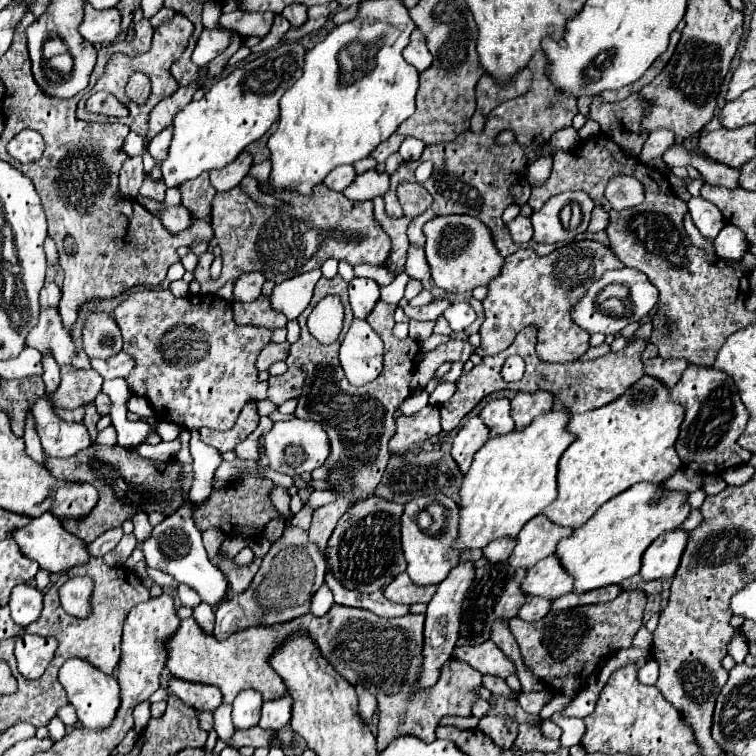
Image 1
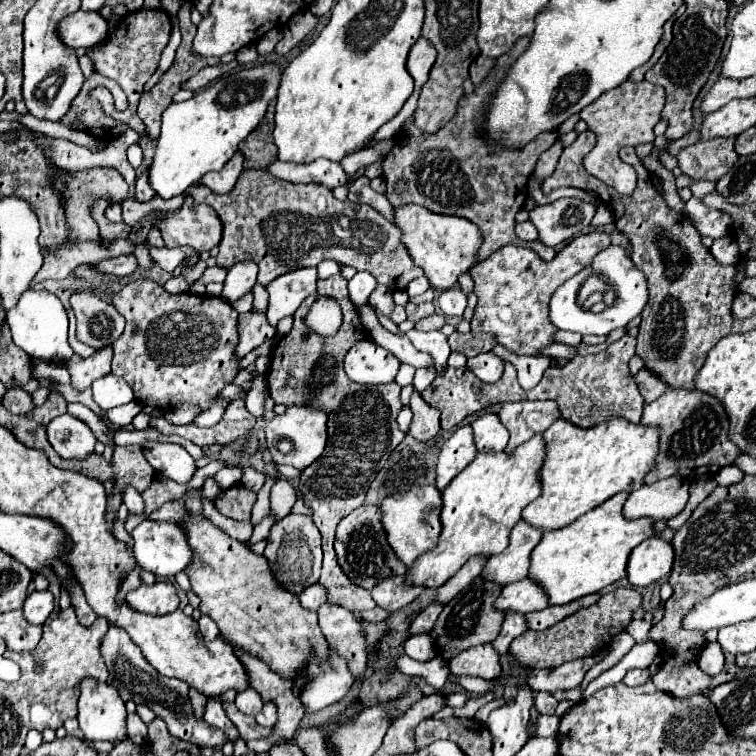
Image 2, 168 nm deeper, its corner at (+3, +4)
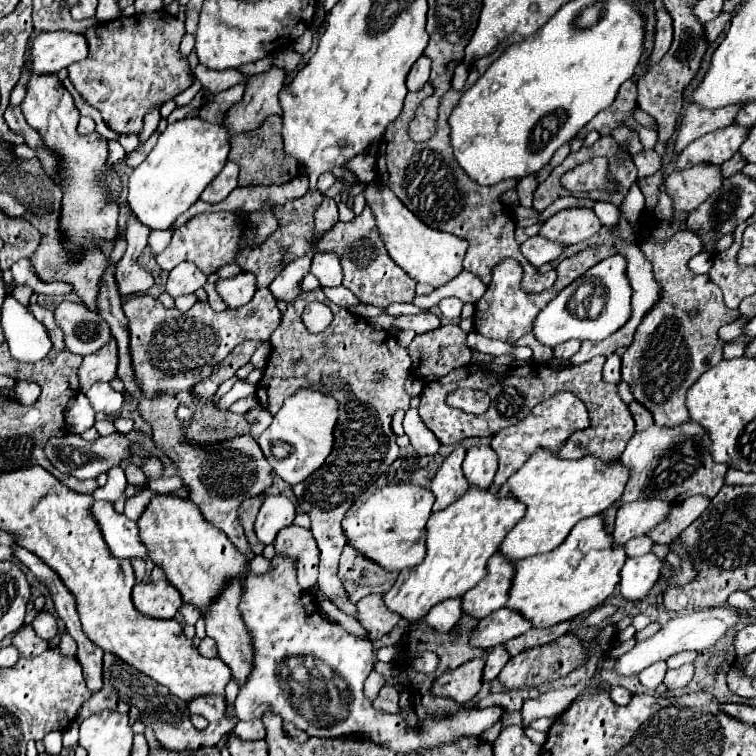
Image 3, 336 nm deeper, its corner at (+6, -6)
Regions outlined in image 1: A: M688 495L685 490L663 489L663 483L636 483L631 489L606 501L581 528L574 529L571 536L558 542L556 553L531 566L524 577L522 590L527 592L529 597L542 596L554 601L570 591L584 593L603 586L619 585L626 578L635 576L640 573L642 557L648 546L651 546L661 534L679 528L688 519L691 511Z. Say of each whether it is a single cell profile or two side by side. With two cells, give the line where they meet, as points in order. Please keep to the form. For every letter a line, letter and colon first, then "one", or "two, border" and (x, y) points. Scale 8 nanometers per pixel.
A: two, border (556, 553), (555, 556), (561, 565), (573, 578), (573, 590)

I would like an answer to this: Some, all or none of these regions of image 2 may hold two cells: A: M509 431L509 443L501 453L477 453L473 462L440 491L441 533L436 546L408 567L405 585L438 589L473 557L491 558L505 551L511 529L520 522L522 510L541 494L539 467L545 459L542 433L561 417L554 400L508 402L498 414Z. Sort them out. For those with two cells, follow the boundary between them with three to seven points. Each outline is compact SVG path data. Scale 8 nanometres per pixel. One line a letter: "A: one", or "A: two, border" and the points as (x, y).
A: two, border (541, 434), (537, 433), (530, 437), (521, 443), (511, 454), (503, 451)

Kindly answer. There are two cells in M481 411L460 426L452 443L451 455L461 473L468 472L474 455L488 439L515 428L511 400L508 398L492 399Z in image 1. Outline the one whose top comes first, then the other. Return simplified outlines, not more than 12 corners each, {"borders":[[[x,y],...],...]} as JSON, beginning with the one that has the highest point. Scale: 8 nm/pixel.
{"borders":[[[492,399],[480,418],[490,437],[515,428],[511,400]],[[480,415],[460,426],[451,455],[461,473],[490,438]]]}

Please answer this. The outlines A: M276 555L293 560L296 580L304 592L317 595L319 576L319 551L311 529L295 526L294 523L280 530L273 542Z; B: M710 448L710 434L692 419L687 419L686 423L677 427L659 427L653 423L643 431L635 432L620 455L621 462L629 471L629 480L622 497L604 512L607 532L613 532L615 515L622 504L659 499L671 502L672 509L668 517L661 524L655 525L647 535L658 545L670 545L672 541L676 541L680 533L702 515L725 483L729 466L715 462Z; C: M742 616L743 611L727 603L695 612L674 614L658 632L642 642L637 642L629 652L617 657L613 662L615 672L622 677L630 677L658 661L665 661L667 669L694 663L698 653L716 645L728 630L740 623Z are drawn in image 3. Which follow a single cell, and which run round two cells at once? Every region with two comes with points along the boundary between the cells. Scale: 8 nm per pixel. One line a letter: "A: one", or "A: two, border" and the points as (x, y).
A: one
B: two, border (710, 499), (705, 495), (695, 494), (672, 505)
C: two, border (697, 653), (694, 650), (683, 650), (676, 652), (665, 661)

